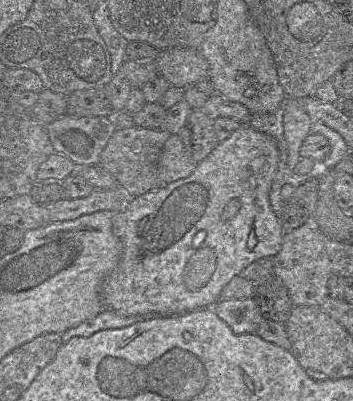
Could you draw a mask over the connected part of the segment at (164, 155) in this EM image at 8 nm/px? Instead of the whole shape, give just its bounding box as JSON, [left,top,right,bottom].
[159,135,196,185]

